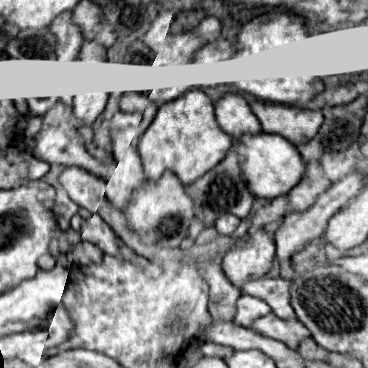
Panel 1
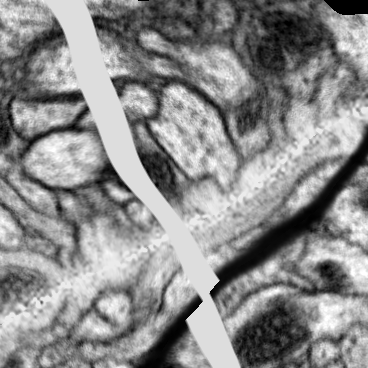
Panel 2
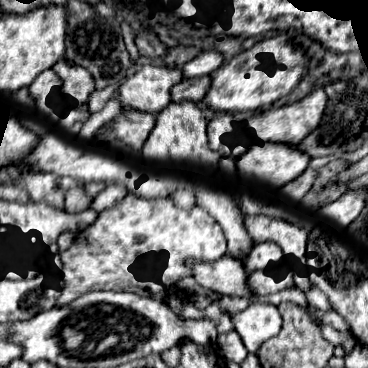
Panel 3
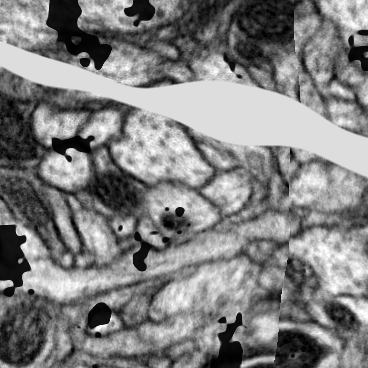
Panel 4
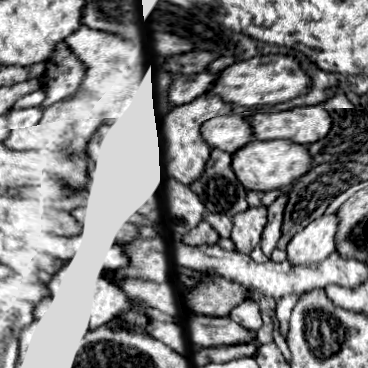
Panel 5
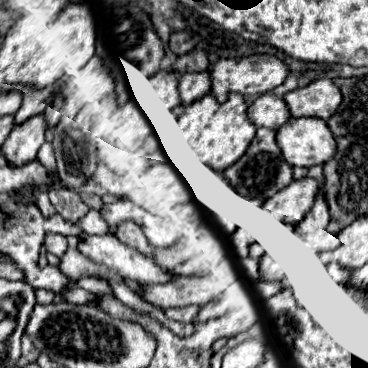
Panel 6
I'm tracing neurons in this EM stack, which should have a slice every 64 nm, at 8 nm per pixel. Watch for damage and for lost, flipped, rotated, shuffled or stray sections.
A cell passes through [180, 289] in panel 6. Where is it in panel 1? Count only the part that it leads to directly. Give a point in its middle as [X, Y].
[290, 332]

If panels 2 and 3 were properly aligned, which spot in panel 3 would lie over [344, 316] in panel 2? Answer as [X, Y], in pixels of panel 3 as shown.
[21, 338]

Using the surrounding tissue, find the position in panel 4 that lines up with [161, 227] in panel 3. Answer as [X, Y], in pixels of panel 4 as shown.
[206, 288]

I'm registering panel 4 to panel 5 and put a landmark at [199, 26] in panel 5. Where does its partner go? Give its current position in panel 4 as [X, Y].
[196, 17]

